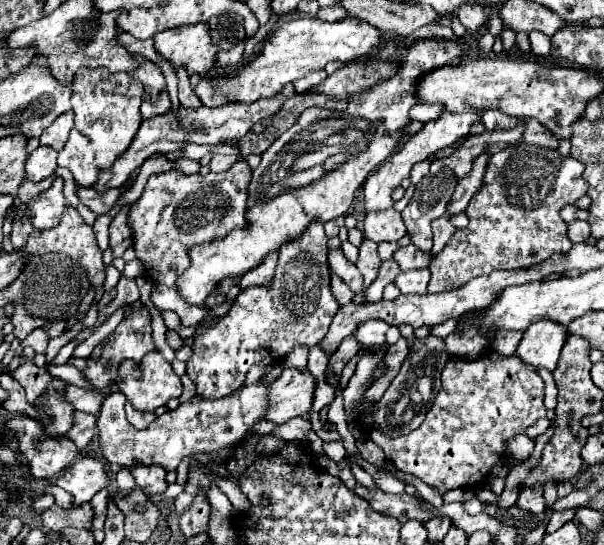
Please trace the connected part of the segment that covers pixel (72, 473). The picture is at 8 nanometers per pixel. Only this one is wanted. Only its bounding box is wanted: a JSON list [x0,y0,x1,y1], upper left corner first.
[56,456,108,506]

